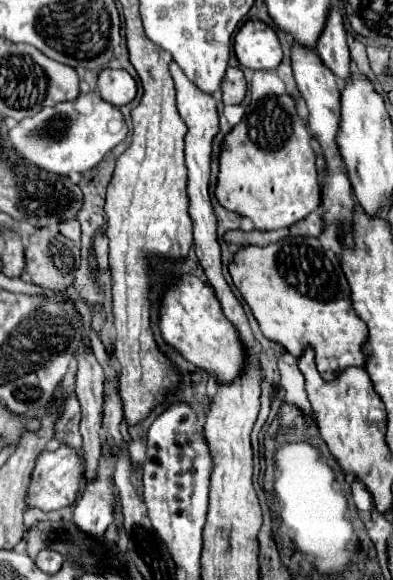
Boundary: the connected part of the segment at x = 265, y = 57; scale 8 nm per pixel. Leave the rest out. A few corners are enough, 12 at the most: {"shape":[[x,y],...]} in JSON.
{"shape":[[248,19],[234,37],[242,67],[276,69],[276,31]]}

